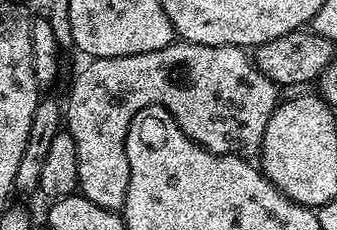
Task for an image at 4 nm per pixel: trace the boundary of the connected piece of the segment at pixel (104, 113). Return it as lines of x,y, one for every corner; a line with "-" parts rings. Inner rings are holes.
174,42
163,50
151,50
147,54
127,54
119,58
90,59
89,64
73,80
69,88
69,101
63,104
63,124
75,138
75,155
79,158
77,186
80,195
86,196
95,206
121,210
125,207
129,167
125,139
129,133
131,118
139,110
157,104
166,108
175,122
199,146
220,156
256,153
267,130
267,122
279,103
278,85
268,80
254,64
252,55
233,44
207,46

